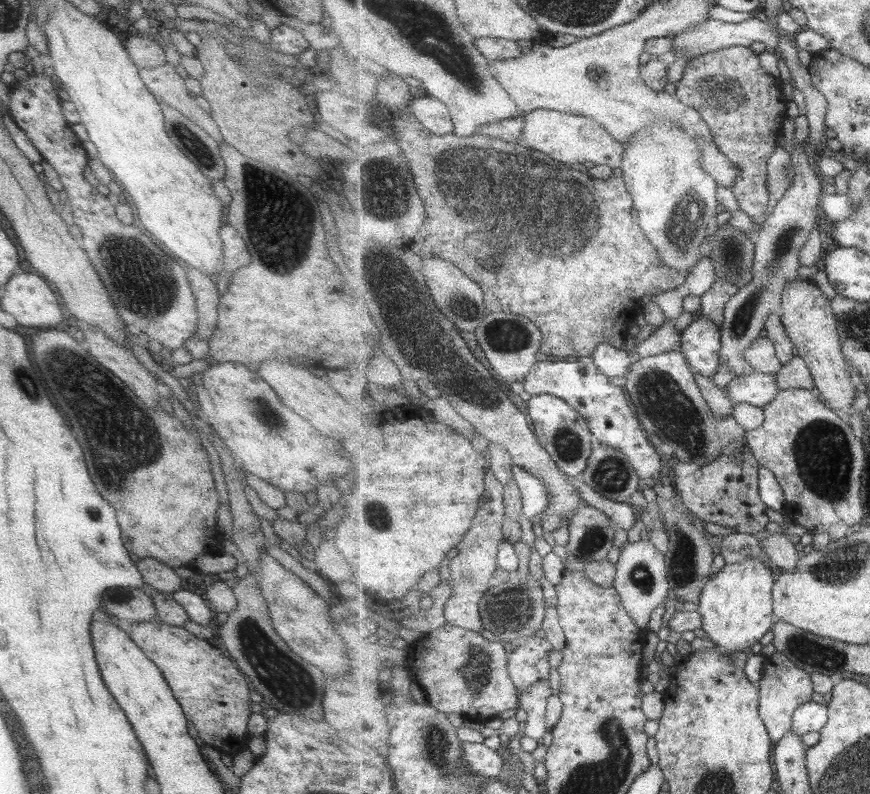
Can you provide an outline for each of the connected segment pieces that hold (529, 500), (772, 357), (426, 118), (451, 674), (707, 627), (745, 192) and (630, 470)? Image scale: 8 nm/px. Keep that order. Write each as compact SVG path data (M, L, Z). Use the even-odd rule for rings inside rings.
M514 465L512 469L522 494L524 515L527 518L539 517L549 506L549 487L543 479L519 465Z
M768 336L754 340L751 346L743 352L743 355L749 363L748 374L755 371L777 375L783 370L783 364L776 353L775 343Z
M420 94L407 108L432 133L438 135L453 133L453 118L441 100Z
M447 623L444 627L422 635L421 639L411 645L402 647L399 656L406 661L412 680L420 685L428 704L445 714L458 714L465 720L486 722L505 710L517 710L520 707L521 692L511 678L509 656L504 646L500 642L483 638L479 632Z
M749 558L737 564L725 565L718 572L714 572L712 580L703 590L698 612L703 616L703 631L709 640L715 643L715 647L724 651L739 652L750 648L772 631L777 621L774 615L774 587L776 584L776 569L768 566L766 562L758 558Z
M734 46L695 57L687 63L683 79L676 84L678 100L686 106L700 112L700 116L708 123L718 148L739 167L739 178L735 180L732 189L739 209L745 212L751 221L759 224L761 229L765 219L765 210L769 204L769 190L767 188L767 160L773 154L782 137L781 129L787 116L787 103L783 96L783 83L775 78L773 72L767 72L759 64L759 56L746 46Z
M596 444L586 471L582 474L585 483L599 494L627 503L631 494L639 490L641 477L627 455L603 444Z

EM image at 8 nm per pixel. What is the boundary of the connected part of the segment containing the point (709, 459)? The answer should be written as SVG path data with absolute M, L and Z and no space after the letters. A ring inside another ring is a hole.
M677 349L657 356L640 358L631 365L625 390L637 408L638 419L646 431L655 432L663 442L677 444L675 456L683 462L694 462L699 468L713 463L723 449L746 438L747 430L733 416L717 418L709 408L688 360Z

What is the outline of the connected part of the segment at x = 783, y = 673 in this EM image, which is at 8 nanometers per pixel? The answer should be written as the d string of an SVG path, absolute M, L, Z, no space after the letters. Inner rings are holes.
M777 652L763 662L761 679L757 685L760 694L760 716L771 733L771 739L776 743L781 742L787 732L792 730L796 711L813 699L811 676L785 654Z

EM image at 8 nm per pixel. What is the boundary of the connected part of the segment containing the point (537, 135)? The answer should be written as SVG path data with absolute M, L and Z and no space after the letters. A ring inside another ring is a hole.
M539 109L527 114L525 123L521 144L525 142L529 149L546 153L559 163L571 165L591 162L595 165L609 165L614 169L622 166L625 145L592 119Z

